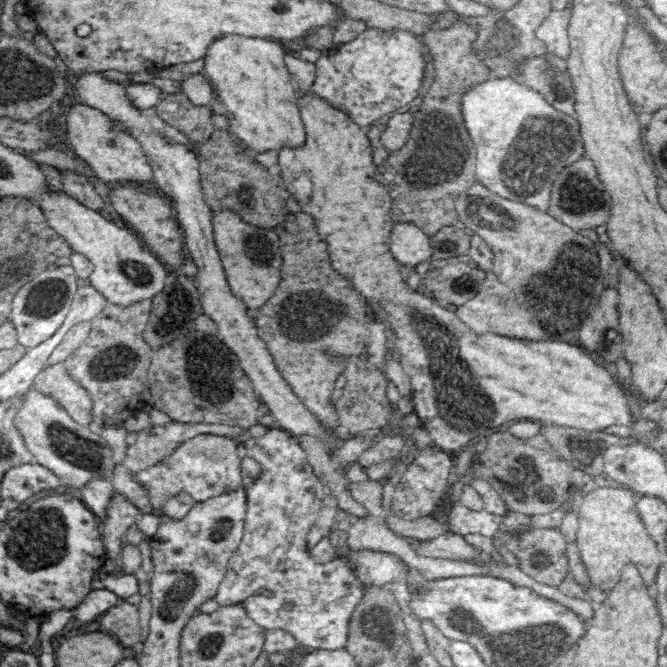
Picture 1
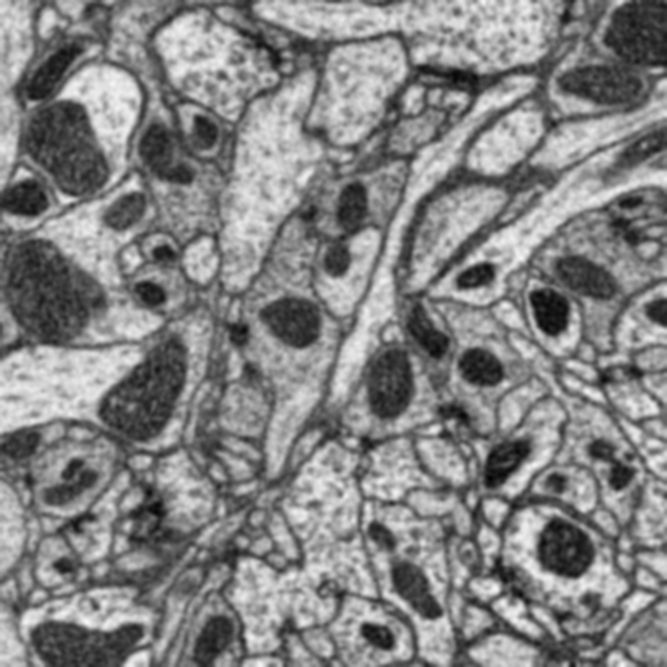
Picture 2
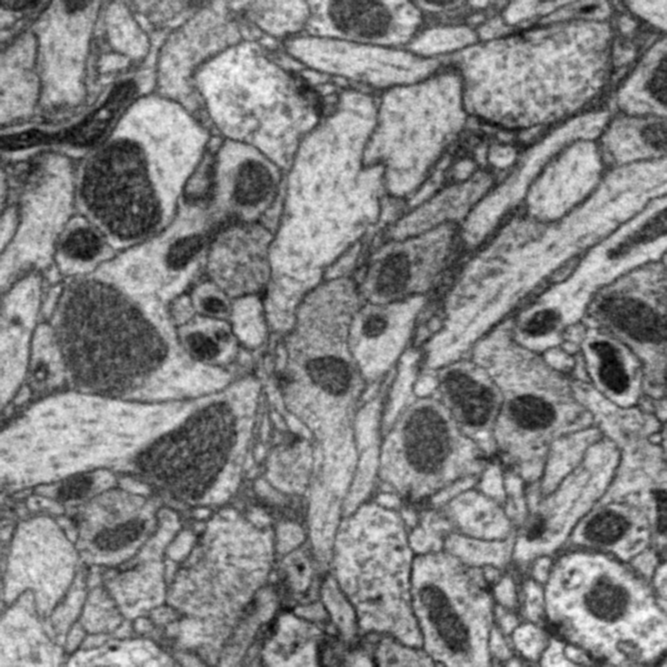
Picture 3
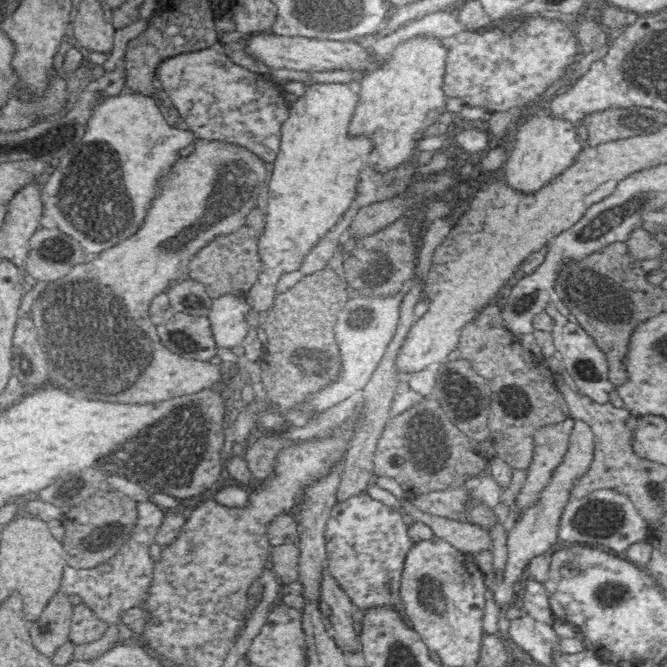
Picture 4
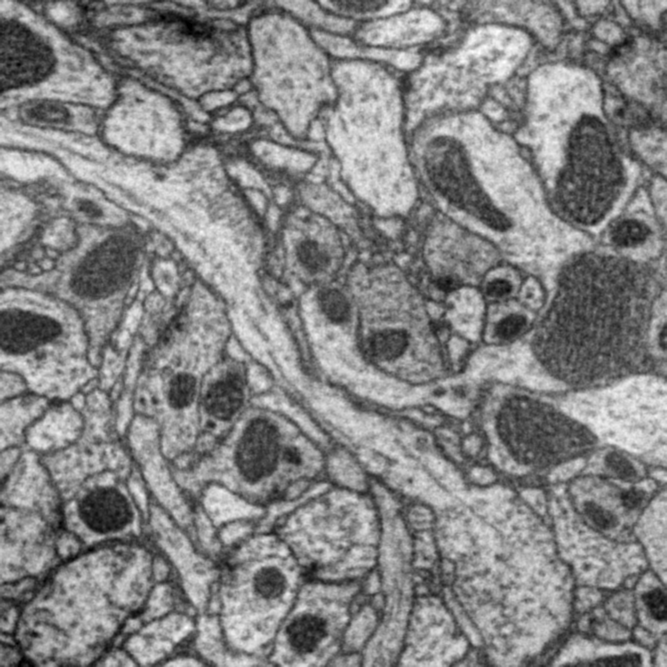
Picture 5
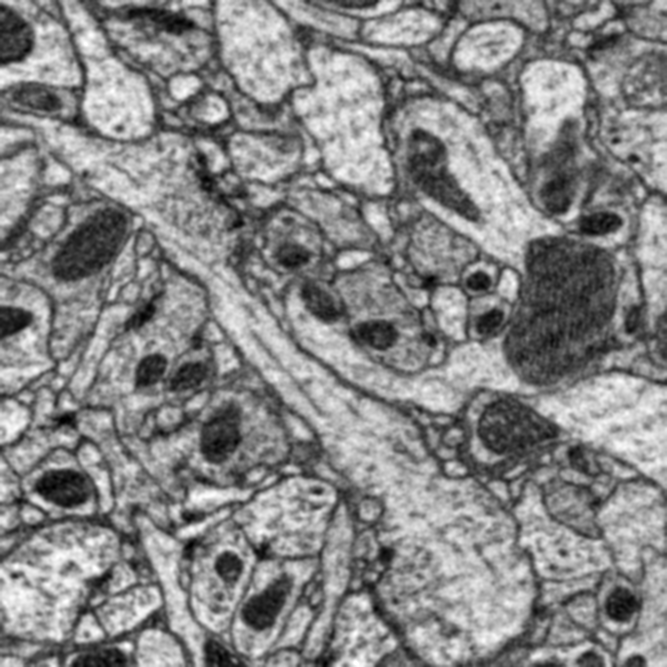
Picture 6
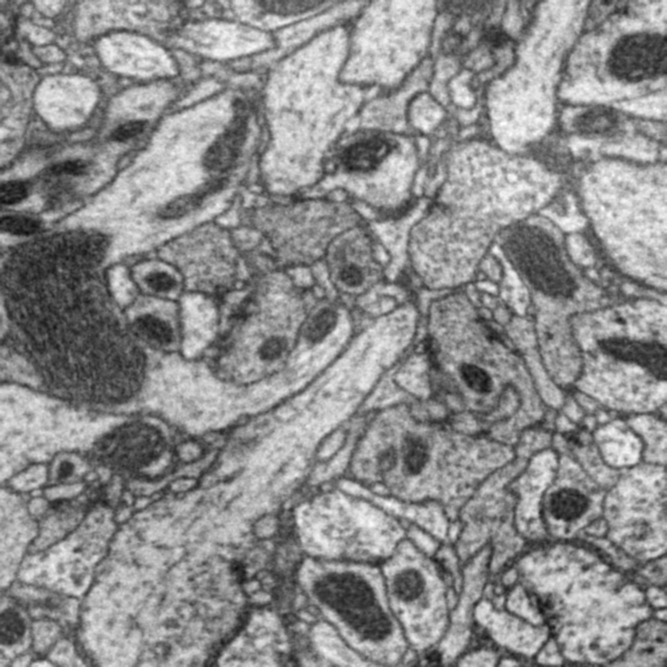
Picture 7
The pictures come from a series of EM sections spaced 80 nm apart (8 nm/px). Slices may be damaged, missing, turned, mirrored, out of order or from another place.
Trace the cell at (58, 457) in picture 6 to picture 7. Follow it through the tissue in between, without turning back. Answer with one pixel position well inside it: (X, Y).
(573, 502)

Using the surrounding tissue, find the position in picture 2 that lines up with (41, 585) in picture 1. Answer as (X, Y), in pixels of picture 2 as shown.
(565, 588)

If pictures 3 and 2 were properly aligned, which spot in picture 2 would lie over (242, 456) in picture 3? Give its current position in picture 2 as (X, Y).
(187, 401)

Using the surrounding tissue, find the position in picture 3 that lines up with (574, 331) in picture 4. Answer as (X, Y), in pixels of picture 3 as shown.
(602, 344)

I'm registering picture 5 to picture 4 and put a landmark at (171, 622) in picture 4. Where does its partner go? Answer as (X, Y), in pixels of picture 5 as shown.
(534, 599)

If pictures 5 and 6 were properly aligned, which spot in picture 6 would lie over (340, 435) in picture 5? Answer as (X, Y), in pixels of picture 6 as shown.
(312, 415)

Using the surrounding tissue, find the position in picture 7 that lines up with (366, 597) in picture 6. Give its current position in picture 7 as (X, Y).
(248, 608)

